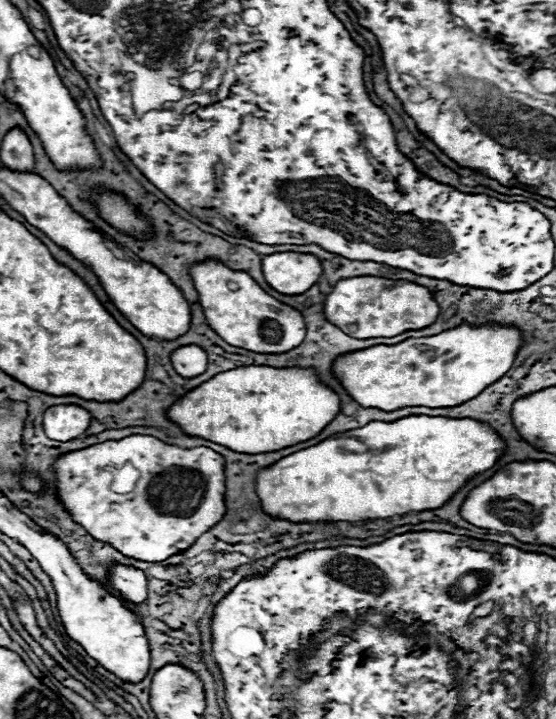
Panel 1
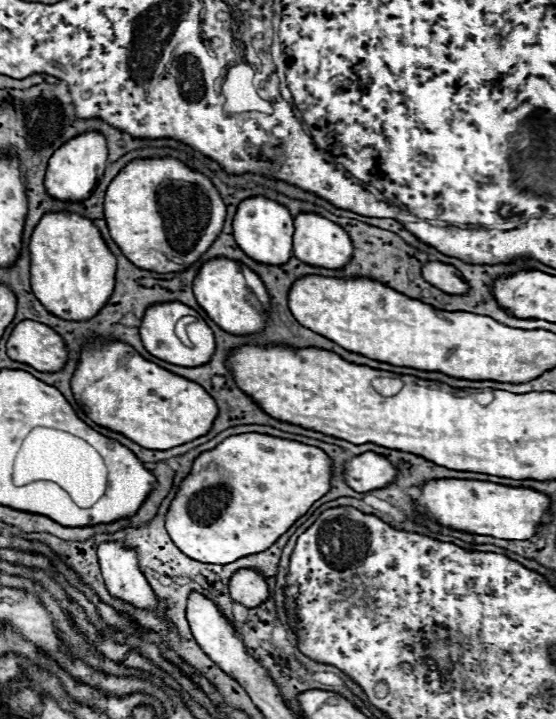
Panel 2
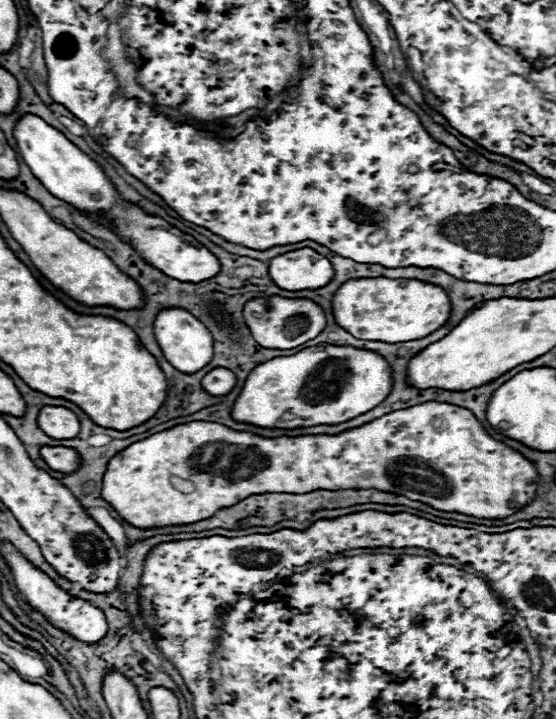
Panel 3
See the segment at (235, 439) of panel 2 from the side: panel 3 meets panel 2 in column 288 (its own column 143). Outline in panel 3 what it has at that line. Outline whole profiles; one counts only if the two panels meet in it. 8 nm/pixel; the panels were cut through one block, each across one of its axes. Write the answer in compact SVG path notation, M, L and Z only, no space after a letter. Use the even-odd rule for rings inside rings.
M424 402L404 410L394 410L358 428L340 434L308 434L308 436L278 436L262 438L252 432L238 432L218 422L188 422L170 430L152 434L146 440L134 442L110 460L102 498L136 528L192 524L210 518L216 510L228 508L252 494L266 492L312 492L312 490L382 490L424 502L436 510L460 512L476 518L506 518L522 504L528 504L536 492L538 472L530 460L506 444L490 438L476 416L446 402ZM170 478L182 478L196 484L196 490L186 494L172 486Z

